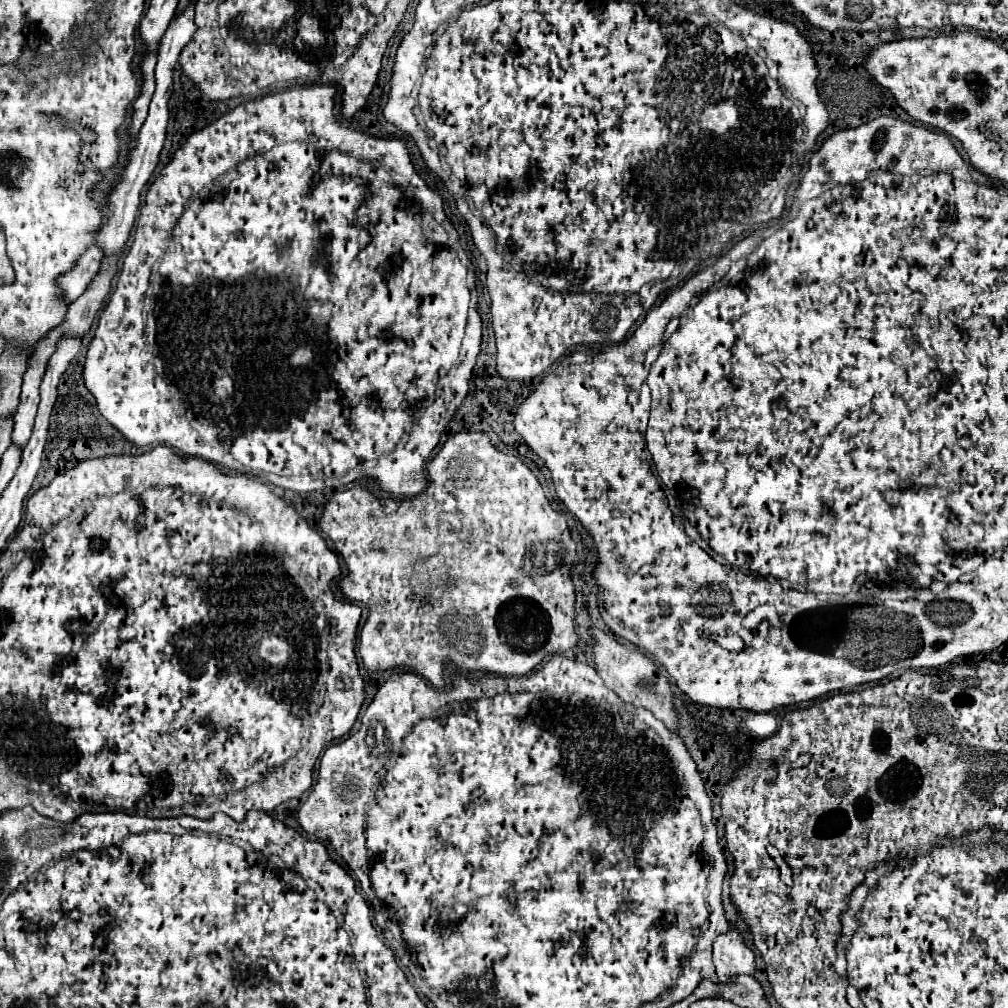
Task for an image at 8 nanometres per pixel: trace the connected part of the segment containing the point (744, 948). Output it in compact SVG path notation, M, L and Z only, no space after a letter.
M736 929L714 941L714 965L722 983L728 983L734 975L754 975L756 971L754 953Z

